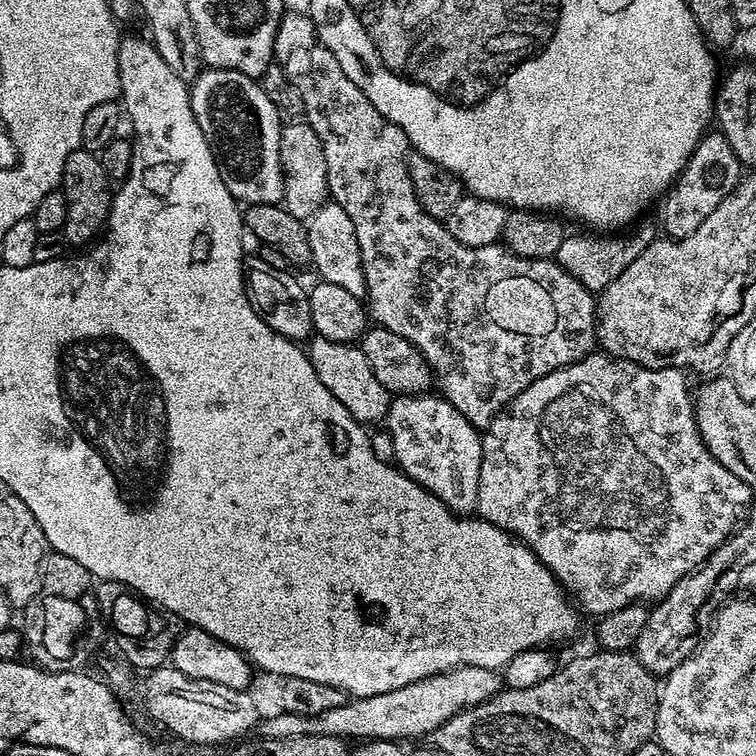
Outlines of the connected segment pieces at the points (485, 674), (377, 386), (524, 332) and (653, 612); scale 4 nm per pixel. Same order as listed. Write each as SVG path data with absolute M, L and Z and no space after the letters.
M460 665L447 672L439 672L433 676L422 678L418 682L410 682L398 690L388 688L386 694L358 696L345 699L342 706L334 706L334 710L326 710L317 716L303 716L283 710L276 710L273 716L259 721L259 735L265 740L278 738L298 738L299 736L357 736L357 741L394 740L405 742L415 736L427 737L442 722L454 718L463 708L473 708L502 688L502 676L499 671L478 666Z
M313 335L307 341L306 351L308 361L314 366L314 374L318 374L318 379L322 381L322 386L350 410L350 414L355 420L365 426L371 426L385 419L388 414L390 394L382 382L370 370L370 362L366 359L366 354L355 343L332 344L330 338L322 338Z
M288 10L281 18L274 42L274 60L283 68L288 76L288 81L298 90L298 94L302 94L303 119L312 127L314 134L318 134L318 138L322 142L322 154L326 158L329 197L338 206L342 206L342 210L346 210L350 222L354 222L354 234L358 238L360 257L362 258L364 291L369 317L379 327L394 330L394 334L402 334L402 338L406 338L406 342L410 342L419 350L426 358L429 366L432 367L432 374L435 383L438 385L439 395L448 400L454 406L454 410L458 410L458 414L462 414L462 418L469 420L477 430L483 430L499 412L503 412L512 403L513 398L522 394L522 390L526 390L526 386L538 382L538 378L542 378L554 370L564 368L576 360L581 360L597 347L597 301L594 299L593 293L588 292L586 286L582 286L582 282L578 282L578 278L569 274L561 264L556 263L555 259L531 260L530 258L522 258L514 255L513 252L509 252L499 243L490 246L478 246L477 248L462 246L462 242L458 242L458 238L454 238L454 234L450 234L445 221L435 220L433 216L426 214L426 210L418 202L418 198L414 194L414 186L410 182L410 170L408 169L410 145L406 134L402 134L402 130L398 126L394 126L386 117L378 114L378 110L374 110L374 102L370 102L370 98L366 98L366 94L362 94L362 90L358 90L358 86L354 86L354 82L350 82L350 78L346 78L342 66L338 66L338 58L334 58L331 50L320 42L320 37L317 36L316 28L312 24L312 17L303 11L300 12Z
M709 559L705 560L696 571L690 575L684 575L670 590L670 594L657 601L649 611L645 629L638 636L638 642L634 649L634 654L639 658L648 670L655 676L665 676L673 672L684 661L691 652L698 647L698 635L696 636L696 623L700 620L700 611L704 608L704 603L708 600L708 595L713 595L712 576L716 576L720 571L720 560L716 564L711 564Z

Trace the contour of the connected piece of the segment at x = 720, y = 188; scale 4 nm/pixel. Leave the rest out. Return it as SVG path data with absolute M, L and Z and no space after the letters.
M708 142L701 143L699 149L689 158L688 166L678 183L669 188L663 197L664 228L671 239L681 240L694 234L694 230L698 230L698 226L702 226L702 222L706 222L706 218L710 218L710 214L718 210L720 203L740 183L742 179L740 159L734 155L728 144L721 143L719 147L720 149L712 156L712 148Z

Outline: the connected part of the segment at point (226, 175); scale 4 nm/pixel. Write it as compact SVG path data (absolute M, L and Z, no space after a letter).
M205 67L199 74L198 78L191 81L190 95L192 97L192 109L194 110L194 118L198 122L198 126L202 126L202 130L206 134L206 142L210 146L210 150L216 159L218 170L222 174L222 182L226 182L226 190L230 190L230 194L241 205L250 204L280 204L284 198L284 171L280 165L280 130L282 127L282 117L280 111L274 106L274 102L270 102L270 98L266 98L264 93L264 85L259 79L242 74L238 70L226 70L225 68Z

